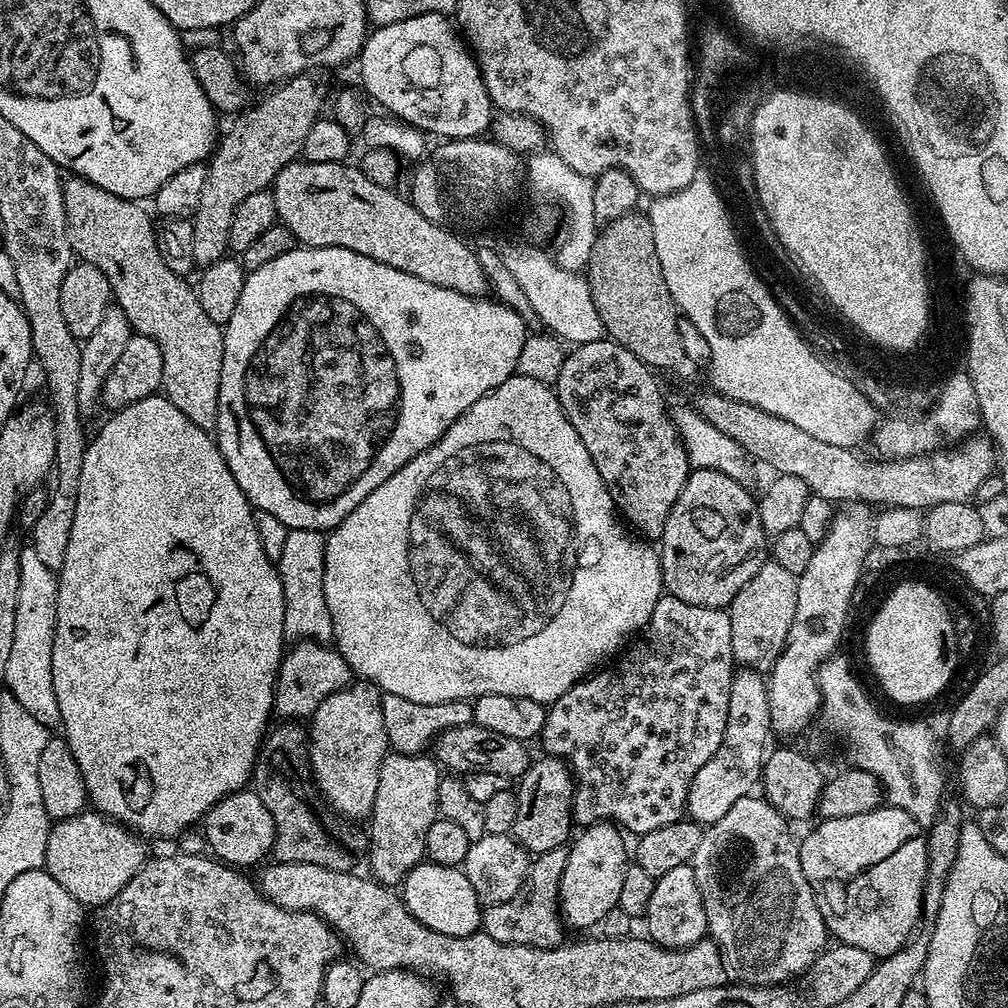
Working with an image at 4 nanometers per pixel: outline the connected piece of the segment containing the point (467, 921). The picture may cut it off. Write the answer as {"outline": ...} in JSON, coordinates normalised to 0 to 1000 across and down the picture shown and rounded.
{"outline":[[[418,855],[403,867],[399,878],[401,900],[419,919],[443,929],[465,929],[478,917],[478,896],[455,860],[443,861],[438,857]]]}

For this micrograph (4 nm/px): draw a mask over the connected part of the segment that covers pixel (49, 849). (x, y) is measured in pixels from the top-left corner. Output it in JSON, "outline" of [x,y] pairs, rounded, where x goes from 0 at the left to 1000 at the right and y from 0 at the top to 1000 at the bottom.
{"outline":[[[84,804],[76,810],[57,813],[49,820],[43,862],[81,899],[102,899],[108,897],[121,883],[121,879],[125,879],[125,875],[129,875],[129,871],[133,871],[133,867],[145,856],[142,836],[144,834],[138,828],[132,827],[122,817],[107,813],[102,806]]]}

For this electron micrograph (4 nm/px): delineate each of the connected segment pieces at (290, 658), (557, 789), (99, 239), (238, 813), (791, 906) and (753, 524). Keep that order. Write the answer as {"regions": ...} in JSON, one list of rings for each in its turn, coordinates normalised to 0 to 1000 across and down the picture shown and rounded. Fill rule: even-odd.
{"regions":[[[[305,635],[291,638],[283,646],[282,653],[278,656],[278,667],[274,671],[273,709],[286,716],[309,712],[318,696],[327,688],[339,685],[350,671],[348,661],[338,653],[332,642]]],[[[537,749],[537,754],[529,753],[519,770],[515,771],[514,779],[511,783],[514,792],[514,809],[510,811],[510,819],[507,828],[519,839],[525,847],[535,847],[542,843],[561,840],[568,832],[569,814],[567,812],[567,803],[571,793],[571,775],[569,767],[563,753],[555,750]]],[[[74,173],[62,182],[62,204],[67,222],[68,243],[82,261],[92,262],[109,280],[114,305],[125,312],[132,330],[144,332],[157,341],[161,349],[161,389],[192,423],[209,430],[216,415],[216,387],[220,379],[220,355],[222,354],[222,325],[208,317],[200,308],[195,287],[184,275],[173,272],[161,256],[155,239],[156,223],[151,222],[147,210],[134,198],[117,196],[109,188],[101,188],[93,181]]],[[[239,784],[217,794],[200,814],[202,829],[206,832],[209,848],[215,853],[229,857],[235,863],[246,863],[249,857],[257,858],[267,852],[274,824],[268,804],[252,784]],[[266,849],[266,850],[265,850]],[[258,853],[258,854],[257,854]]],[[[750,788],[737,790],[712,815],[698,821],[696,835],[692,835],[692,843],[685,854],[700,903],[701,928],[714,939],[719,961],[725,967],[727,964],[738,978],[781,977],[785,968],[797,968],[823,937],[821,920],[817,918],[804,875],[796,867],[794,838],[782,820],[783,814],[761,794]]],[[[687,464],[684,467],[653,537],[655,564],[662,590],[685,597],[685,601],[721,604],[732,585],[756,565],[764,552],[764,532],[758,527],[753,513],[751,493],[746,493],[742,486],[712,466]]]]}

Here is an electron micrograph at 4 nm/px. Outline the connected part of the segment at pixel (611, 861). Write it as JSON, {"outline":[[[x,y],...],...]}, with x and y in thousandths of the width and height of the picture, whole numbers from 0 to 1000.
{"outline":[[[607,815],[584,817],[576,825],[579,826],[566,834],[562,863],[558,863],[556,904],[564,922],[590,922],[598,909],[615,896],[617,871],[621,871],[625,856],[625,841],[619,838],[620,826]]]}

